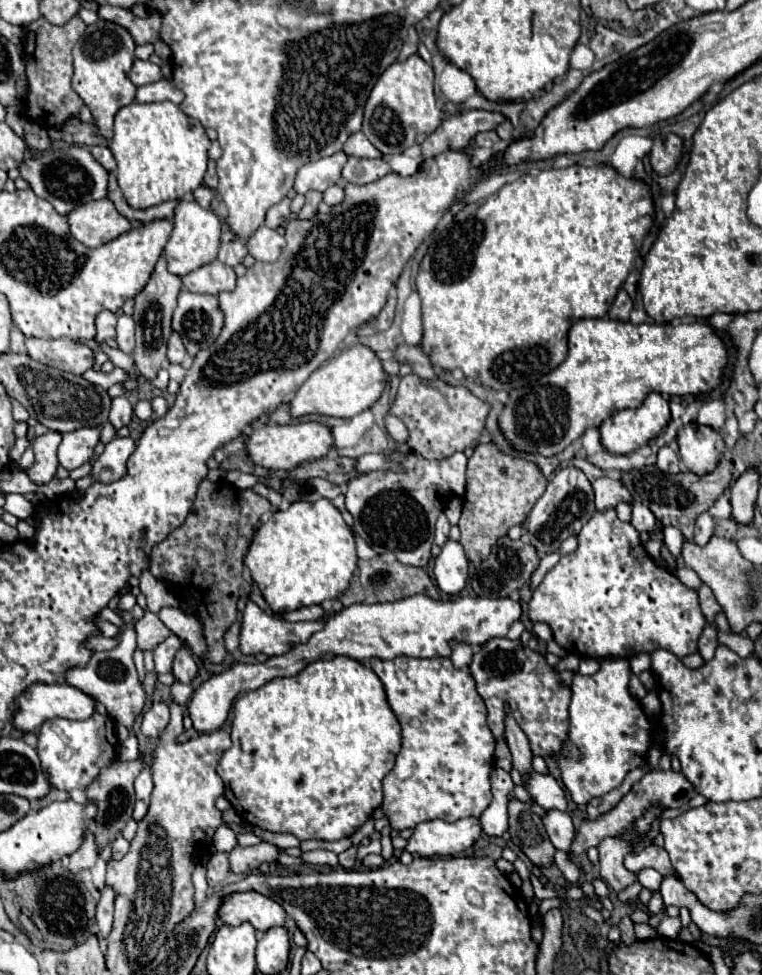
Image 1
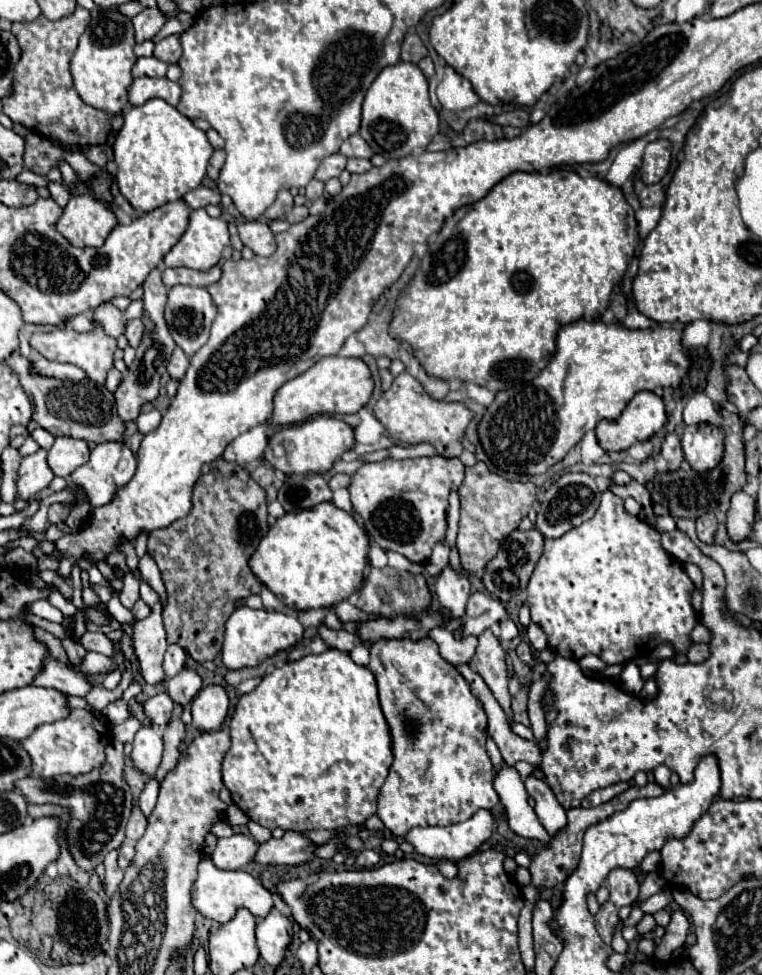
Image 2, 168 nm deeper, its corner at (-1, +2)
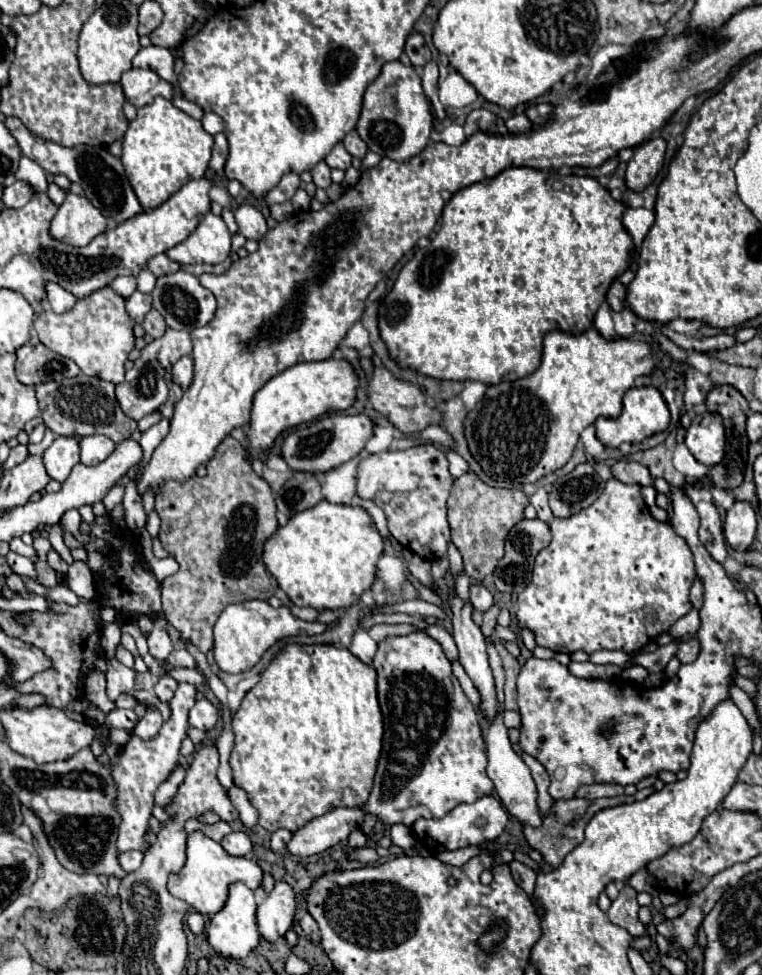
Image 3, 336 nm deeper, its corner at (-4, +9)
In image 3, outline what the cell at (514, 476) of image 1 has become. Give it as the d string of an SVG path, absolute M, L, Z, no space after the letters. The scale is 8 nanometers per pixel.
M467 472L455 480L447 500L447 518L451 526L451 542L461 552L469 578L481 582L485 576L493 574L497 562L503 558L505 538L509 530L523 520L527 502L529 500L523 492L491 488L483 484L473 472Z

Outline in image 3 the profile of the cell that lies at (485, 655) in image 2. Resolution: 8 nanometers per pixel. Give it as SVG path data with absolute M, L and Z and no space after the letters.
M493 604L491 610L483 612L483 624L481 624L481 630L485 636L493 636L493 628L497 624L497 614L499 614L499 604Z

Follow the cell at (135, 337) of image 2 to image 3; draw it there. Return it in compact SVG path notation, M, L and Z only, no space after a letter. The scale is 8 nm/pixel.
M151 310L151 312L145 316L145 320L143 320L143 328L145 328L145 332L147 332L149 336L161 338L161 336L165 334L165 330L167 330L167 324L165 324L163 316L161 316L157 310Z

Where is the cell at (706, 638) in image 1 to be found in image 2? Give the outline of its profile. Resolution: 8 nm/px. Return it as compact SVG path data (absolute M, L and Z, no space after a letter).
M694 643L690 649L688 649L688 661L690 663L702 663L706 661L710 655L710 645L708 643Z

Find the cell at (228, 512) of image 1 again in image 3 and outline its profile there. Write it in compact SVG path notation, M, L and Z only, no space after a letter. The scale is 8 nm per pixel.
M227 436L215 450L215 456L207 462L207 476L191 476L185 482L169 480L157 488L155 510L161 518L161 544L179 562L179 572L163 580L163 610L167 620L191 640L201 652L213 648L213 624L225 606L245 600L269 600L275 590L271 590L269 574L263 564L263 544L275 534L275 500L269 484L259 478L245 458L245 448Z

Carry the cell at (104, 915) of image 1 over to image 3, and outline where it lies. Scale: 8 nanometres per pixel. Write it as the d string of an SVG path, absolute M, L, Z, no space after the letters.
M181 682L175 696L169 702L171 716L163 726L159 728L159 734L151 740L141 740L139 736L131 736L129 742L121 748L119 752L119 764L111 766L111 776L115 778L117 786L117 798L115 798L115 810L119 810L121 816L121 826L119 826L119 840L117 848L119 852L125 850L139 850L145 852L147 842L145 842L145 832L149 828L149 818L153 810L153 794L163 784L169 774L179 766L181 758L181 742L187 738L187 712L195 704L195 686Z

